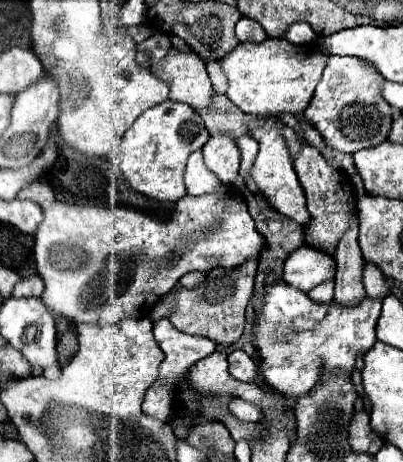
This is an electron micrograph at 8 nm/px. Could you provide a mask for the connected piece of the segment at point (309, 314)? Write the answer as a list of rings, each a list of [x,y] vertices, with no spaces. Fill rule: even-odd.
[[[276,281],[272,285],[266,285],[262,289],[262,307],[258,313],[251,334],[251,342],[258,355],[260,355],[260,379],[266,389],[272,389],[280,395],[290,395],[298,399],[300,395],[310,393],[318,383],[322,383],[322,373],[334,373],[338,369],[352,373],[356,367],[358,355],[366,355],[374,347],[376,339],[376,321],[380,317],[382,299],[370,299],[368,295],[358,303],[350,307],[342,307],[338,303],[316,303],[312,301],[304,291],[298,291],[296,287],[290,287],[286,281]]]

